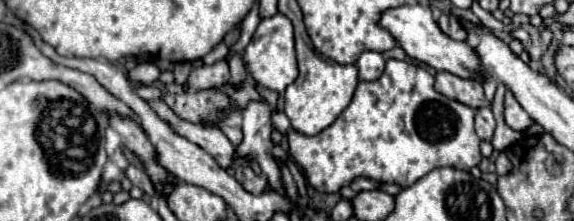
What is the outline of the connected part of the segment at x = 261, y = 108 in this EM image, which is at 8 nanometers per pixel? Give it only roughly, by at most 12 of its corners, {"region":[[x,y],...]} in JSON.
{"region":[[265,99],[243,109],[243,143],[275,191],[285,193],[271,155],[271,113]]}

